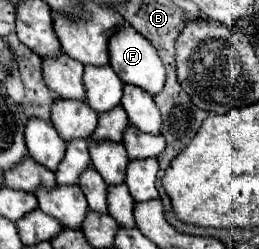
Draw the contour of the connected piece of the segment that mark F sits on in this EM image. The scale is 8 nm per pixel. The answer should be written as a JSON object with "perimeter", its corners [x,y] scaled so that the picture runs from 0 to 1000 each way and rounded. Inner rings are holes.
{"perimeter":[[[479,96],[479,129],[456,129],[417,177],[440,289],[479,337],[510,337],[602,386],[641,329],[641,281],[602,217],[602,193],[517,112]]]}

